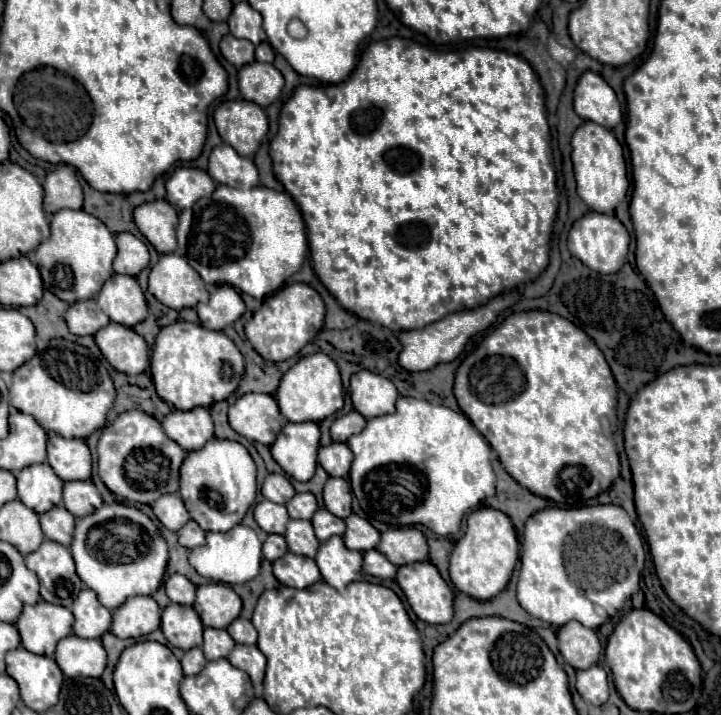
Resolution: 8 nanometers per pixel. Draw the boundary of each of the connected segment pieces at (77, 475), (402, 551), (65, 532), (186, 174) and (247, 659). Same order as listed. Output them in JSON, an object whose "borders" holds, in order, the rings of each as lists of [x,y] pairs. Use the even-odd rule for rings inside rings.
{"borders":[[[[49,433],[47,461],[63,481],[87,481],[91,477],[91,451],[83,439],[65,439],[57,433]]],[[[417,527],[387,529],[381,535],[379,551],[385,553],[389,557],[389,561],[393,561],[397,567],[429,559],[427,541]]],[[[53,507],[45,513],[39,515],[41,529],[47,539],[57,541],[61,545],[69,545],[73,539],[73,525],[75,525],[75,515],[69,513],[65,507]]],[[[177,167],[165,183],[167,201],[175,209],[187,209],[199,197],[207,197],[215,189],[211,175],[197,167]]],[[[235,645],[233,653],[229,655],[233,667],[245,671],[255,687],[255,693],[261,695],[261,683],[265,677],[265,655],[259,651],[257,645]]]]}

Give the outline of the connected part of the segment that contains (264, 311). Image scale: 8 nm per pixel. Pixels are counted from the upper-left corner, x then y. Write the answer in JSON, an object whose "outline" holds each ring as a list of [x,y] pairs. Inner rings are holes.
{"outline":[[[291,283],[263,301],[263,305],[253,313],[251,321],[245,325],[245,335],[251,341],[253,349],[265,361],[277,363],[297,355],[311,339],[315,339],[317,333],[323,329],[323,321],[325,303],[319,293],[307,283]]]}

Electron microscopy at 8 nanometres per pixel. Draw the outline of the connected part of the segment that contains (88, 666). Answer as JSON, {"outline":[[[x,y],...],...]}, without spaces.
{"outline":[[[69,635],[57,643],[55,661],[67,677],[101,677],[107,665],[107,653],[99,639]]]}

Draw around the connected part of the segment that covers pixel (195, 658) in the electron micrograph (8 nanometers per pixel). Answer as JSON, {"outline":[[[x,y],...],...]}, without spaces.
{"outline":[[[193,647],[189,651],[185,651],[183,659],[181,659],[181,665],[183,665],[183,673],[185,675],[197,675],[201,673],[201,669],[205,667],[205,655],[199,647]]]}

